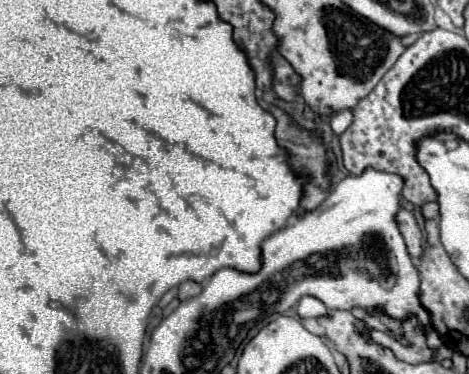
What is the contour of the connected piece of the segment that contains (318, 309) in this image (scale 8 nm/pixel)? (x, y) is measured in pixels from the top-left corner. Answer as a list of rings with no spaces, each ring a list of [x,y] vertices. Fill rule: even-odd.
[[[305,295],[305,297],[301,297],[299,303],[297,303],[297,313],[299,313],[299,317],[303,317],[303,319],[307,319],[307,317],[315,317],[315,319],[317,319],[317,317],[329,315],[329,309],[327,309],[325,303],[319,301],[317,297]]]

